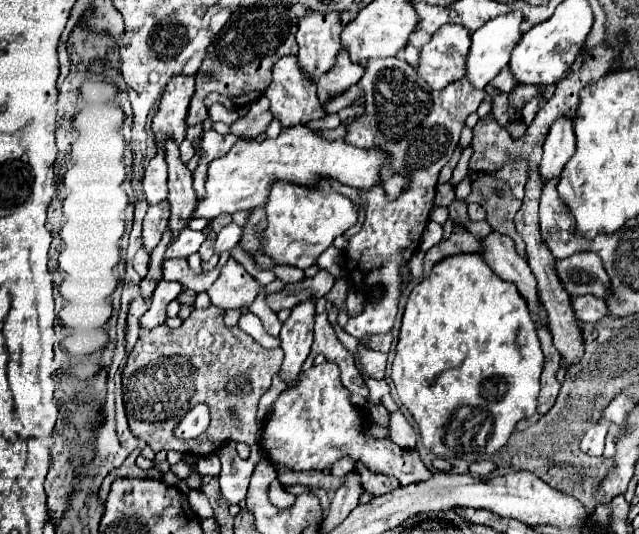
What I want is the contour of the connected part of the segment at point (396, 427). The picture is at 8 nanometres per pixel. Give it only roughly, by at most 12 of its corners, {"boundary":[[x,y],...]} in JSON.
{"boundary":[[402,412],[390,414],[390,438],[400,448],[416,446],[416,432]]}

